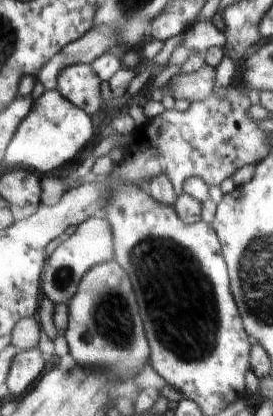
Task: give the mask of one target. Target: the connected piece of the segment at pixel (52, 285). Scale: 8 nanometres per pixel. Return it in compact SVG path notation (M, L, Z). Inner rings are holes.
M104 213L94 215L92 219L82 223L70 239L62 241L58 249L48 257L44 269L44 281L42 281L42 295L48 297L54 305L70 305L70 301L78 295L84 277L94 267L110 263L114 259L116 259L116 237L114 237L112 223Z

